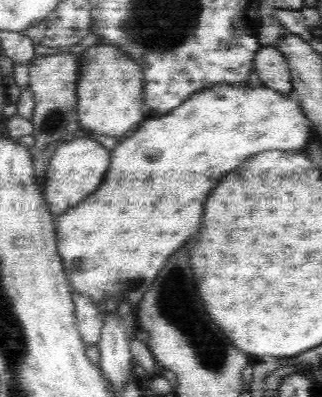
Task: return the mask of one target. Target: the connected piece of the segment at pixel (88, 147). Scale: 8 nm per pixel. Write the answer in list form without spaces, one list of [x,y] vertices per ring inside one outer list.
[[[86,134],[69,136],[59,142],[54,156],[50,158],[46,172],[46,182],[42,189],[50,212],[61,215],[90,196],[102,184],[106,170],[110,166],[110,150]]]

